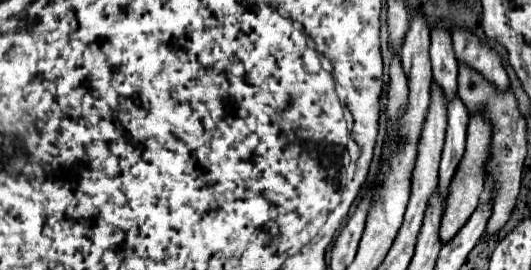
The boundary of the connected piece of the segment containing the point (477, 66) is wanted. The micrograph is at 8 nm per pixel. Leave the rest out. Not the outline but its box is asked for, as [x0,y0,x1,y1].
[452,29,508,91]

